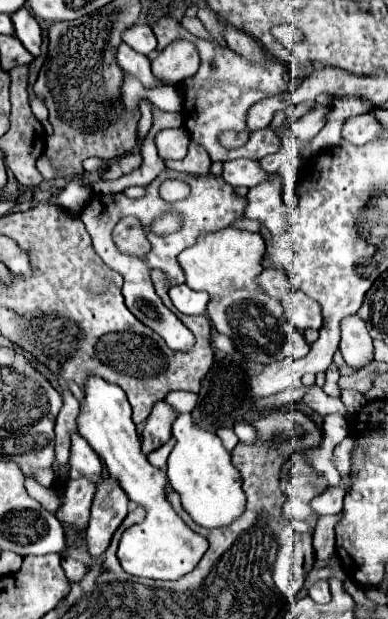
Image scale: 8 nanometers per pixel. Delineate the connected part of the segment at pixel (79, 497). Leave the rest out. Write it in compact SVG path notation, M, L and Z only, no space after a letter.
M87 477L75 479L67 483L63 505L57 509L57 519L67 525L75 525L77 529L85 529L89 521L89 509L95 495L95 483Z

